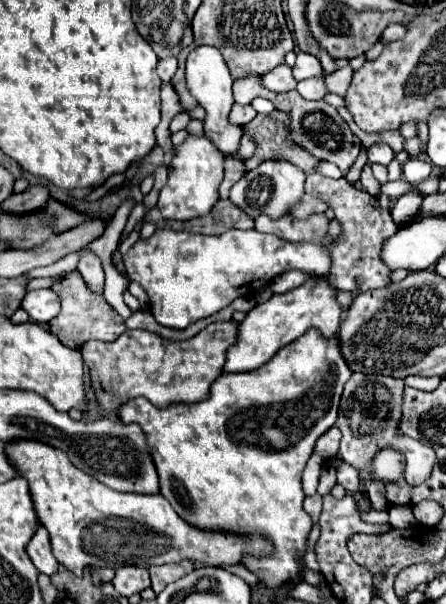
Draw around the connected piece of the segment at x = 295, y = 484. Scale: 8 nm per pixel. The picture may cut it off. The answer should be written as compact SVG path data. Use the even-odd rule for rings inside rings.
M309 331L307 335L303 335L303 339L283 347L281 351L277 351L273 355L273 359L269 359L263 367L255 369L255 371L247 371L247 373L223 373L213 385L211 385L211 397L207 401L201 401L201 403L171 403L167 405L165 409L157 409L153 407L145 397L135 397L135 399L129 399L127 403L123 403L119 407L119 419L123 423L137 423L145 437L147 437L147 449L149 449L149 455L155 463L155 469L157 469L157 475L159 475L159 493L171 503L171 507L175 509L175 513L179 517L183 517L187 523L195 525L195 527L201 527L201 529L213 529L213 531L233 531L233 533L261 533L261 535L267 535L271 541L273 541L273 557L267 557L267 559L251 559L247 557L245 559L245 567L249 571L253 571L259 581L263 581L265 585L269 587L279 587L291 579L297 579L301 575L301 567L303 567L303 555L305 555L305 547L307 547L307 537L309 537L309 531L311 531L311 517L305 513L303 509L303 489L301 489L301 473L307 465L307 459L311 457L313 453L313 447L315 447L315 441L335 425L337 421L337 407L339 407L339 399L341 399L341 391L343 391L343 385L347 383L347 379L351 377L351 369L347 367L347 363L343 363L343 355L339 355L339 339L337 337L331 337L331 339L319 339L319 335L315 335L315 331Z

